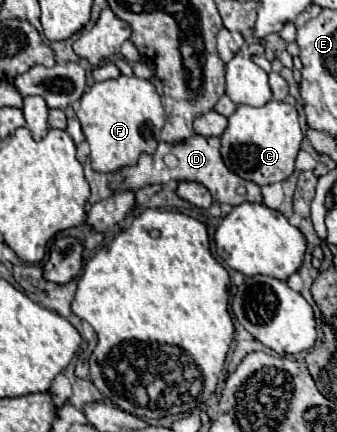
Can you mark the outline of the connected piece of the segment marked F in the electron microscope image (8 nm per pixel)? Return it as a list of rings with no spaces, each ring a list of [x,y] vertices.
[[[119,75],[117,79],[107,79],[103,83],[93,83],[89,89],[85,89],[83,97],[77,105],[77,119],[81,121],[83,135],[89,141],[91,147],[91,167],[99,173],[111,173],[119,171],[123,167],[137,165],[141,153],[155,153],[159,141],[161,141],[161,129],[165,125],[165,113],[159,99],[159,93],[155,91],[153,83],[147,79],[139,79],[135,75]]]

